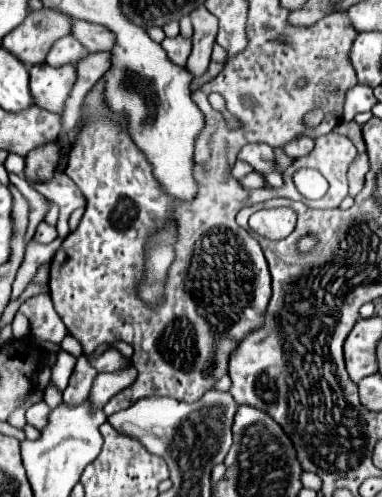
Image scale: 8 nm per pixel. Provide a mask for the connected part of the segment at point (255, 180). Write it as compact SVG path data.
M251 172L249 176L245 176L245 178L241 180L241 184L243 184L245 188L263 188L263 186L265 186L265 178L263 178L261 172Z

